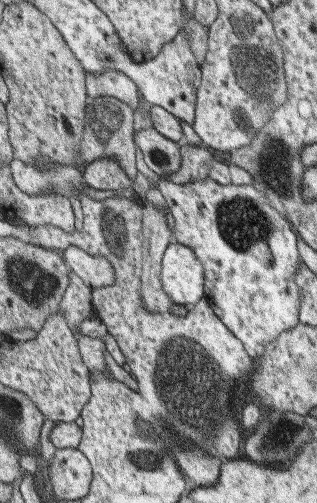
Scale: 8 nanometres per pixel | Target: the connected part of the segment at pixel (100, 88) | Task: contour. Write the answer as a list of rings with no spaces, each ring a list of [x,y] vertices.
[[[119,71],[90,73],[87,77],[88,96],[90,98],[108,97],[125,103],[134,112],[139,108],[137,87],[129,77]]]

